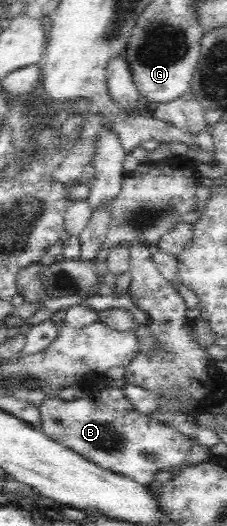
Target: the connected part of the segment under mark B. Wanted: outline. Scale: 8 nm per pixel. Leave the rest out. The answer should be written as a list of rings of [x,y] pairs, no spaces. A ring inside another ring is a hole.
[[[120,388],[97,389],[73,401],[47,398],[38,410],[38,428],[52,441],[138,484],[151,484],[160,470],[182,469],[193,446],[193,442],[178,430],[136,411]]]

